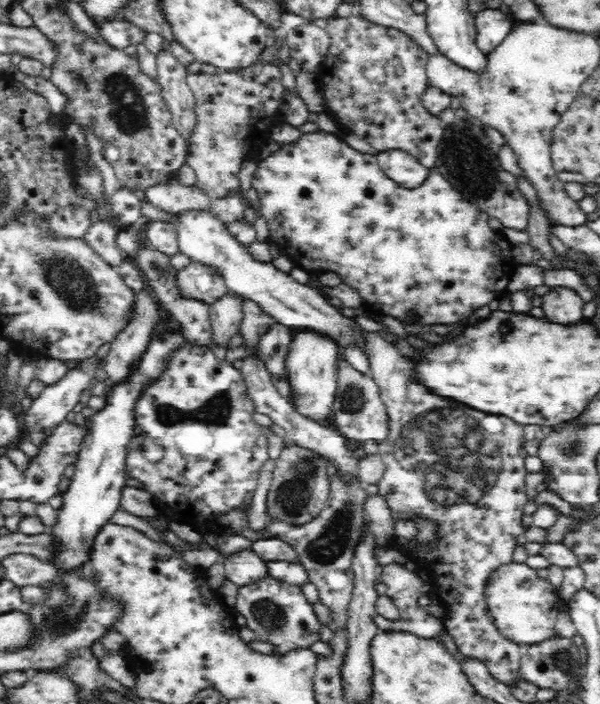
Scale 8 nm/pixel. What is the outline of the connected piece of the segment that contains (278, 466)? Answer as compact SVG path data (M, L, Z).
M288 444L275 460L272 487L264 500L268 520L301 525L316 518L328 496L326 466L327 462L314 451Z

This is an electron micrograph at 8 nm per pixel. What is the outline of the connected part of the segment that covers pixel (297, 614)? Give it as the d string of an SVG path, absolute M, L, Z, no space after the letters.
M268 574L264 577L241 584L238 588L235 609L247 621L247 628L254 631L256 640L275 645L278 653L286 653L299 647L309 647L319 640L320 624L308 603L302 588L296 584L274 579Z

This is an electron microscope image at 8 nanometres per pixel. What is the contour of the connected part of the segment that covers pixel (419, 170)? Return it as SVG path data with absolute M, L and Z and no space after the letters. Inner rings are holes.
M400 149L378 152L377 164L388 178L404 187L416 187L426 179L428 168L418 163L409 151Z

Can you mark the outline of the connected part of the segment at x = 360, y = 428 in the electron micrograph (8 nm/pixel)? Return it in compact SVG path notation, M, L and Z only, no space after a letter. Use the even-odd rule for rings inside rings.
M339 364L339 386L335 393L334 408L331 410L334 426L348 439L357 440L362 445L374 441L380 446L389 437L389 414L382 401L377 382L372 376L359 372L350 364Z

